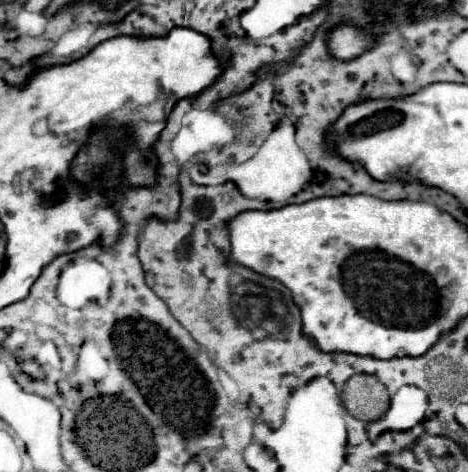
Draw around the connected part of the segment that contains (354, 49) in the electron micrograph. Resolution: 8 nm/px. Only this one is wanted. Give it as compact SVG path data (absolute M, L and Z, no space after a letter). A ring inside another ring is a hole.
M339 25L329 35L329 51L335 59L347 61L373 47L373 35L353 25Z

